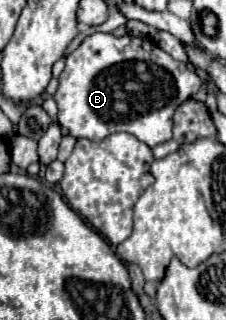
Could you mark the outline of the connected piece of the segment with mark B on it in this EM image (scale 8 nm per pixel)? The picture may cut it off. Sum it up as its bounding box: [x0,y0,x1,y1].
[54,32,202,148]

